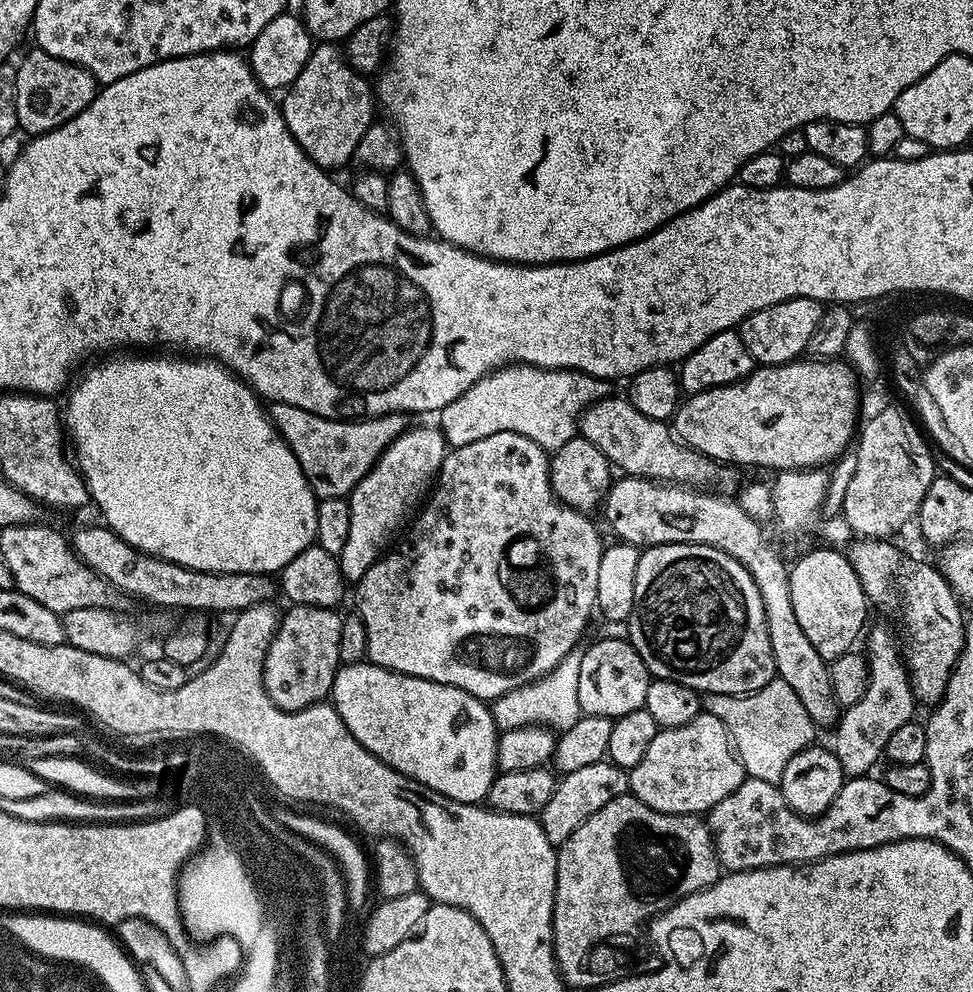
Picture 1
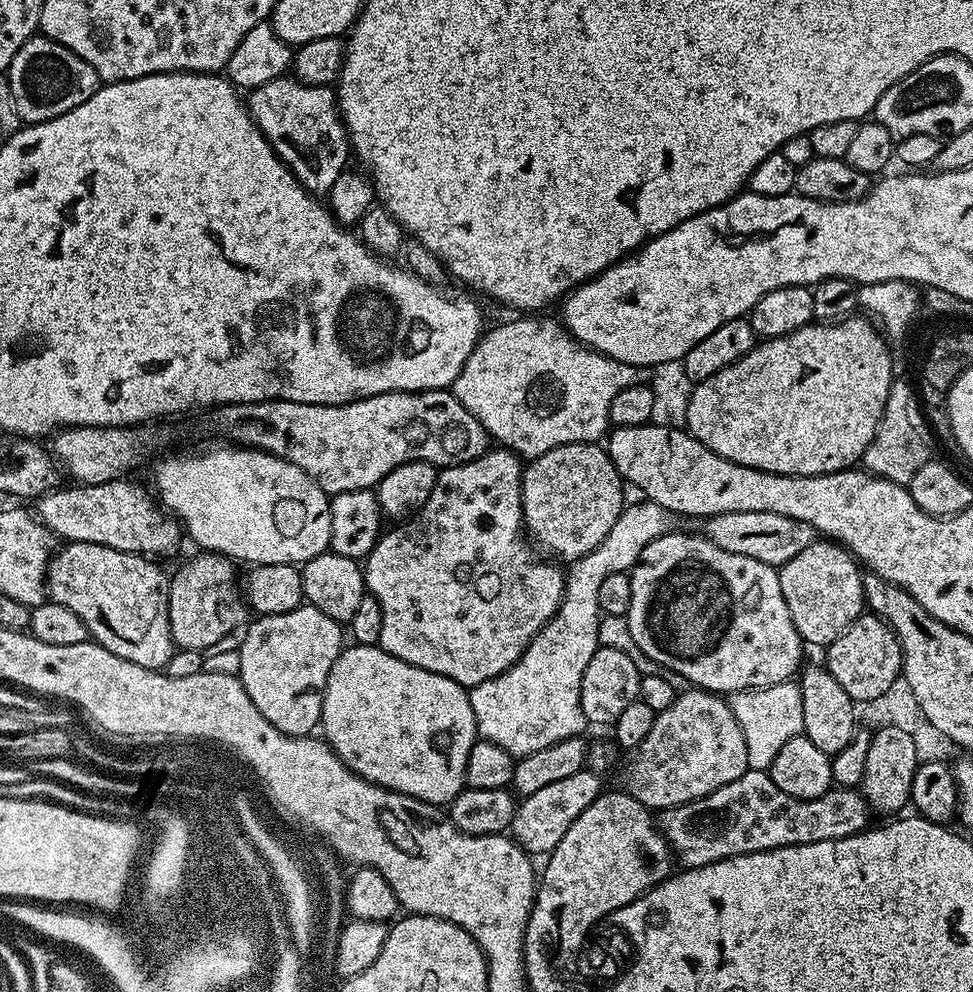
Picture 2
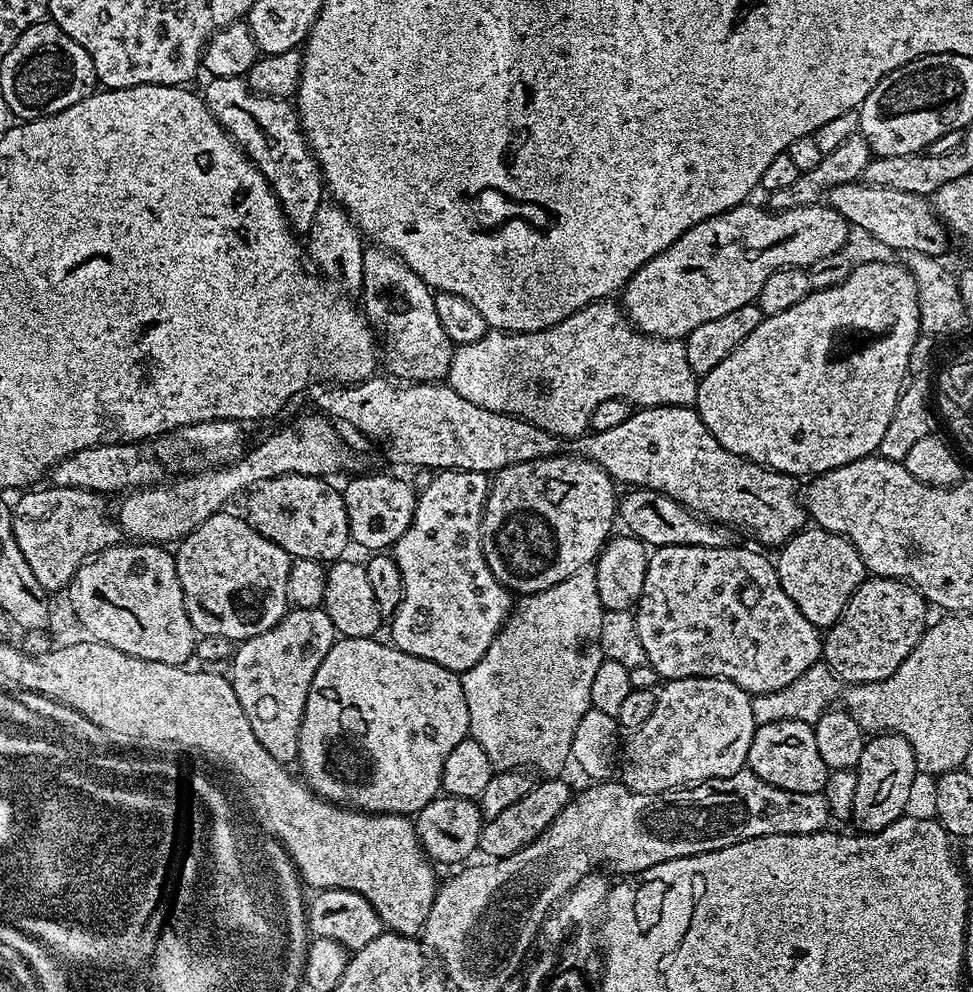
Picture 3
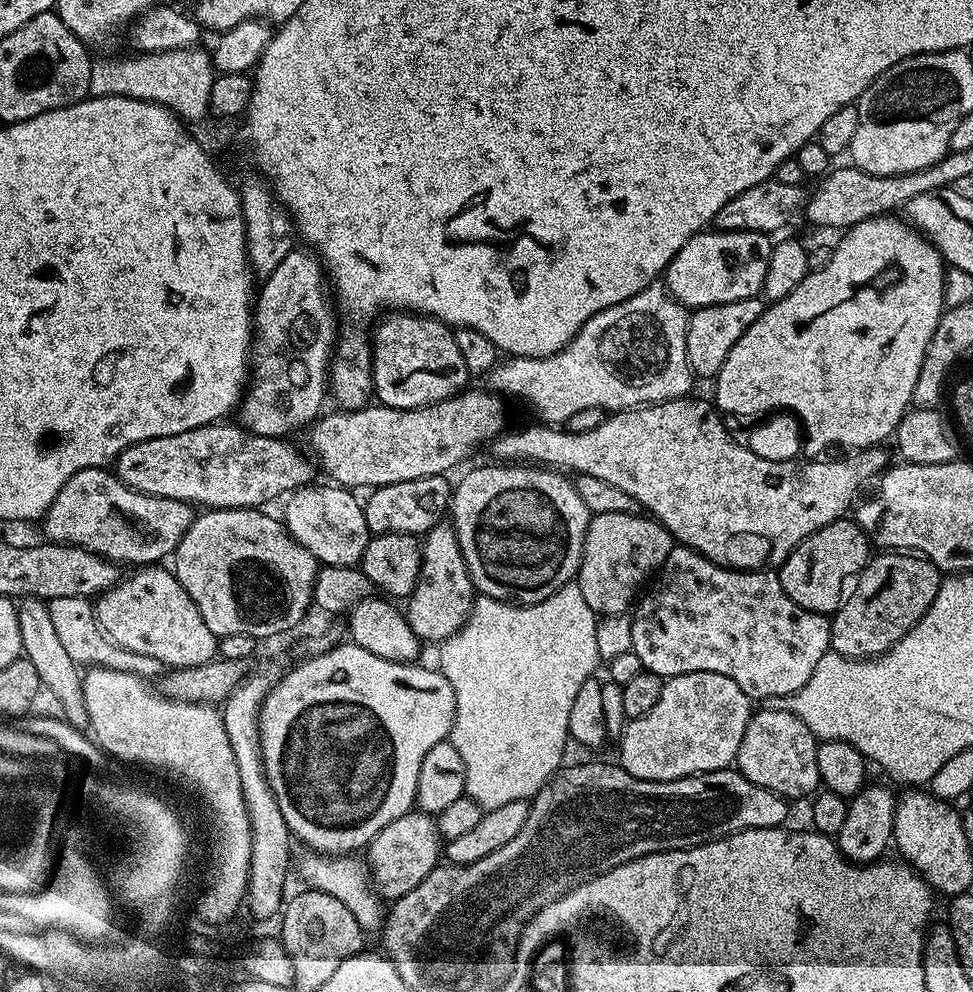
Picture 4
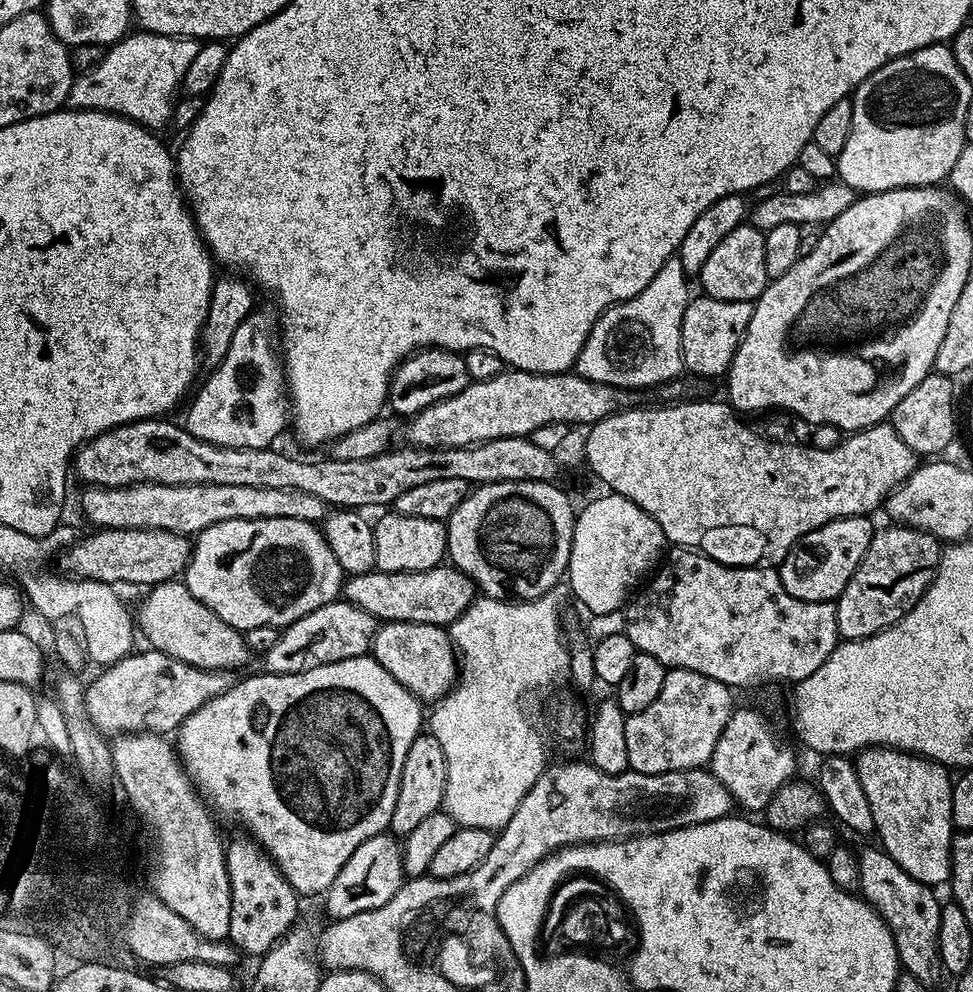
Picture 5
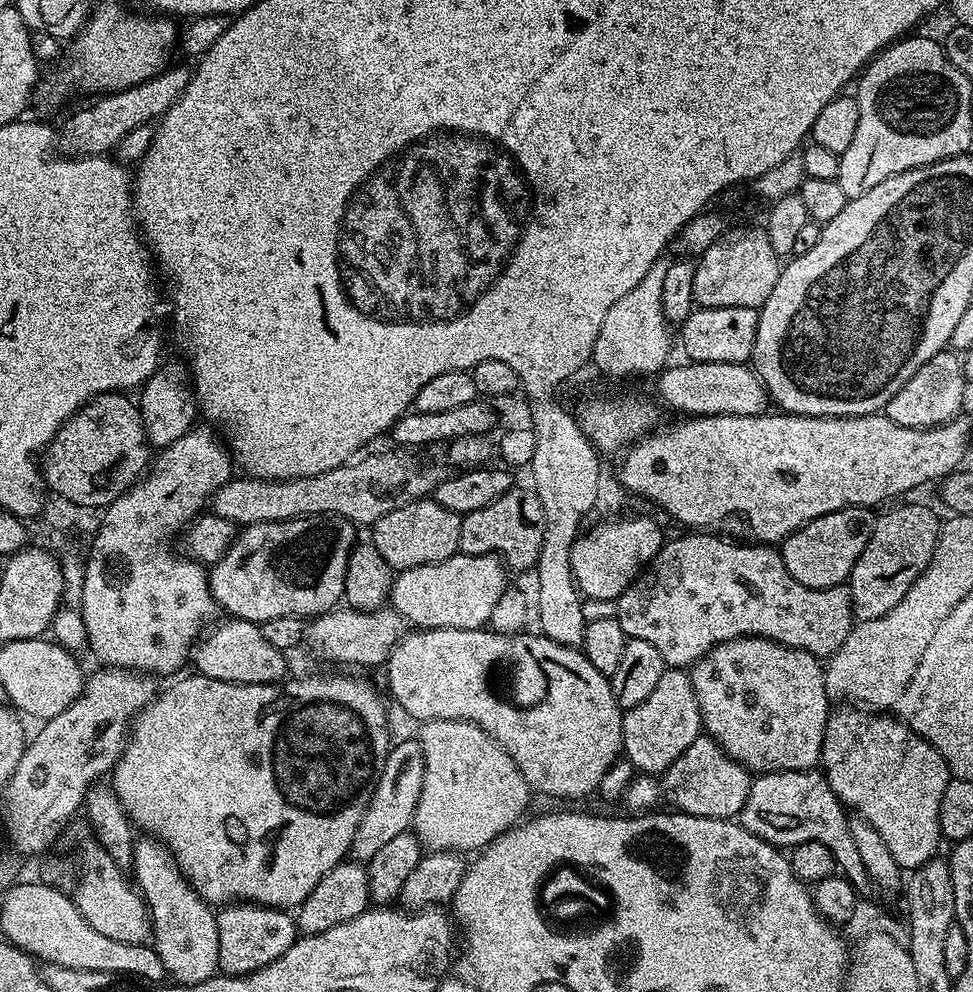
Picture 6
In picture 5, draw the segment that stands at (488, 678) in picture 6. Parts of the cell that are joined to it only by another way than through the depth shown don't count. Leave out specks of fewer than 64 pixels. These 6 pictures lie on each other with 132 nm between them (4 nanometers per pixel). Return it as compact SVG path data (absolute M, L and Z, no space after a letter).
M390 620L381 623L372 640L371 655L421 702L435 702L452 691L458 679L458 657L452 637L439 624Z

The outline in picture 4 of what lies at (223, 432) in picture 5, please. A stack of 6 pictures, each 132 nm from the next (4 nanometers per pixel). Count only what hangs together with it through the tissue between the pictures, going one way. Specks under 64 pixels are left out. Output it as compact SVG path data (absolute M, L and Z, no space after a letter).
M294 250L274 266L269 276L263 277L254 304L254 339L250 349L251 380L238 405L239 423L259 436L287 437L295 428L305 428L321 415L324 404L324 383L330 380L332 343L336 340L334 304L328 301L330 288L326 283L324 265L312 250Z

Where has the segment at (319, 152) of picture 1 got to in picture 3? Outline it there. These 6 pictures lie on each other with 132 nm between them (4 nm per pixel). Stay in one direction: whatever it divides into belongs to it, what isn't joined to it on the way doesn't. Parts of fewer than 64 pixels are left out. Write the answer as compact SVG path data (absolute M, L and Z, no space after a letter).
M213 76L207 82L209 84L202 89L202 95L210 114L232 135L232 141L244 149L252 165L267 178L268 185L272 187L272 193L276 195L282 206L284 216L288 220L288 227L293 233L307 234L310 230L310 222L314 222L314 213L318 210L318 206L325 203L326 189L324 173L320 171L320 163L316 160L312 149L309 148L304 131L300 129L300 117L295 107L287 99L260 96L252 92L243 76L231 76L230 78Z

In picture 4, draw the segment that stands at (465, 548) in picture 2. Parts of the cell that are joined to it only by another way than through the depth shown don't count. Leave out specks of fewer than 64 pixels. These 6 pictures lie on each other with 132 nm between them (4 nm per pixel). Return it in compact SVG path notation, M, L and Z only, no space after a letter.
M451 523L436 524L423 537L420 545L418 582L412 595L406 600L408 625L421 642L446 641L468 620L473 603L472 579L462 558L462 550L458 546L456 531L453 530Z

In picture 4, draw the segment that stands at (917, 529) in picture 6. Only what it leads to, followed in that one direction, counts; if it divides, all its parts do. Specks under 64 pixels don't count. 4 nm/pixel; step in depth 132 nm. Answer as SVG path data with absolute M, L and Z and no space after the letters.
M884 550L876 555L869 559L855 577L846 599L836 609L830 620L832 625L831 651L848 656L851 660L867 660L890 651L926 614L926 610L930 610L930 602L934 602L940 589L942 573L923 555L909 554L904 550Z

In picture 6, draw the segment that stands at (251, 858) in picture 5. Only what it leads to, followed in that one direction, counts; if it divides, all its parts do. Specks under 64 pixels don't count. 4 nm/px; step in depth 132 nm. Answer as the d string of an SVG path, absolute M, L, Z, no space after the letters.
M233 902L216 912L218 922L219 971L225 976L248 976L270 962L282 958L298 939L298 924L291 911L268 908L264 904Z

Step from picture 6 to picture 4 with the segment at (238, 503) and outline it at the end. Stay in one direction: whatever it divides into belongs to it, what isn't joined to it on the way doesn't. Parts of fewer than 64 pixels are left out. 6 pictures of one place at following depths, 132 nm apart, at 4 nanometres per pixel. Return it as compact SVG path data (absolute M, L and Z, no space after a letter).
M103 467L78 470L78 474L74 474L74 478L70 478L62 490L58 490L58 498L54 498L50 510L42 517L42 525L48 535L45 537L53 544L72 544L75 548L85 548L121 565L152 566L163 561L160 560L163 556L171 557L175 553L186 530L190 530L193 519L193 505L184 500L142 494L123 484L107 467Z

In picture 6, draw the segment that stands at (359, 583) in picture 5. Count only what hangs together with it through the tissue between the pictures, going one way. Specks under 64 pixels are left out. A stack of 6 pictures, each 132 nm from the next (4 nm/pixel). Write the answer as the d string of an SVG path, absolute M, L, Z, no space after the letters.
M460 552L442 562L414 566L395 573L390 593L390 606L408 619L417 629L457 628L474 630L484 628L498 606L498 598L506 590L504 584L506 565L493 554L466 554Z

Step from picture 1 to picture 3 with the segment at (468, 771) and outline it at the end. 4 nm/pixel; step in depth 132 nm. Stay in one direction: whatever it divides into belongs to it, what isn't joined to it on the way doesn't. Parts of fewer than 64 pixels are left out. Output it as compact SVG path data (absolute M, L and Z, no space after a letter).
M340 638L332 645L332 649L326 654L326 658L322 658L322 662L318 666L318 670L314 674L314 682L310 682L310 690L306 698L306 710L304 717L300 723L300 741L298 742L298 750L300 755L298 757L298 765L300 764L299 775L302 777L305 784L307 784L311 792L321 796L324 800L329 800L331 804L336 804L339 808L353 808L355 812L389 812L395 816L411 817L413 814L422 810L422 806L426 806L433 800L435 796L441 795L442 789L440 783L442 782L442 766L446 766L446 758L450 755L450 750L454 750L454 746L458 746L458 742L462 742L468 736L468 711L466 710L466 694L464 693L464 686L461 677L455 672L446 670L442 666L438 666L429 660L423 660L417 656L406 654L402 650L398 650L391 643L385 642L383 644L380 638Z

